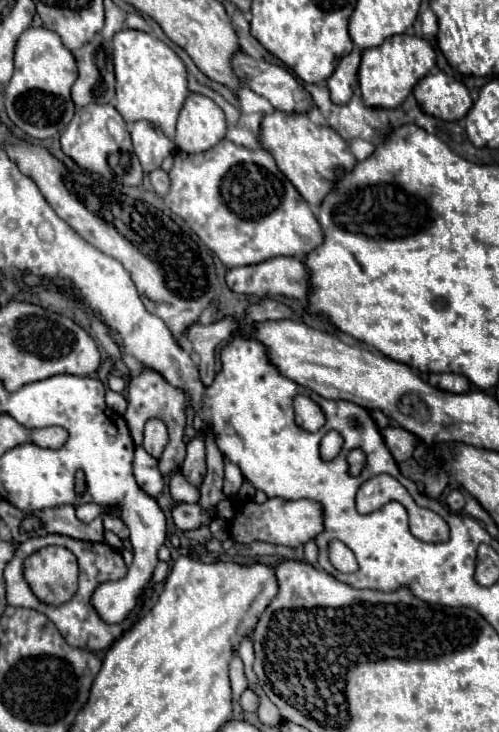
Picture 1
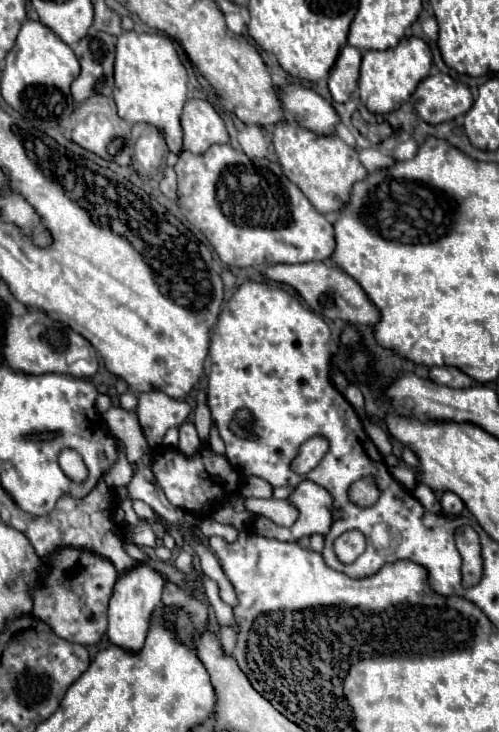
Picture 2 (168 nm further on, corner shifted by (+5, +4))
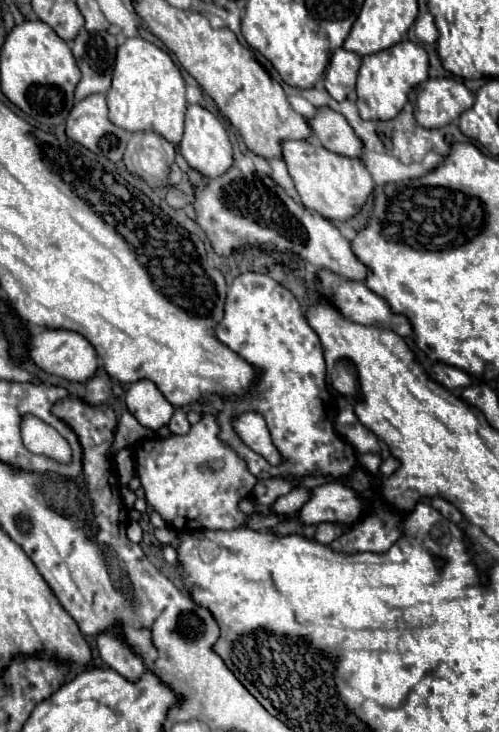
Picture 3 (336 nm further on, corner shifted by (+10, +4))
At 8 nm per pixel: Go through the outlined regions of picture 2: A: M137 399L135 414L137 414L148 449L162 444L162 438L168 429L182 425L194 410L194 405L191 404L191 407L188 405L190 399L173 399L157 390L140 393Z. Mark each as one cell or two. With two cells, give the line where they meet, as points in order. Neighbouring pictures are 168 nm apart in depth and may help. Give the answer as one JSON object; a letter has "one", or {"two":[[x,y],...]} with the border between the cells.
{"A":"one"}

